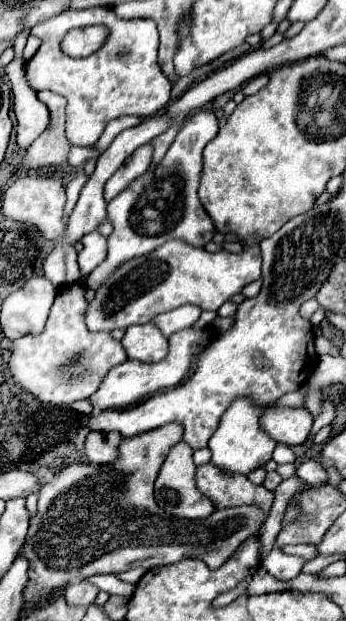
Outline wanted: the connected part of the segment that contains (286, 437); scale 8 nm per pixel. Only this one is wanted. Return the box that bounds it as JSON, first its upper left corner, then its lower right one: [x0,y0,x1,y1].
[261,407,313,447]

